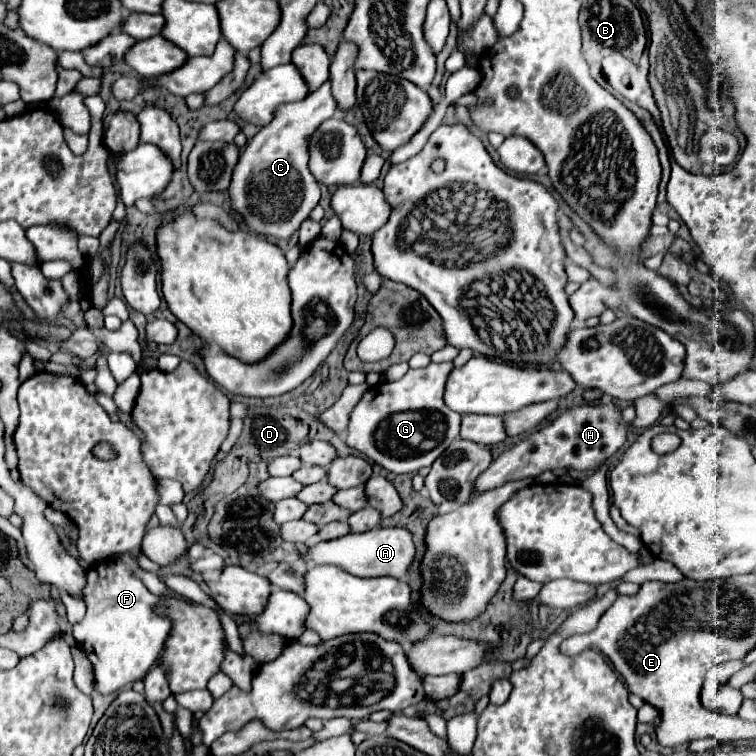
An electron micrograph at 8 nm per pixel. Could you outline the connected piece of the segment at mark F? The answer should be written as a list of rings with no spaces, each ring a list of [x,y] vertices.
[[[129,552],[89,568],[85,586],[87,614],[73,626],[73,638],[81,644],[93,664],[95,690],[105,696],[129,688],[135,680],[141,680],[149,672],[149,668],[157,662],[171,628],[167,618],[159,618],[151,610],[159,598],[131,574],[133,568],[137,568],[137,562]]]

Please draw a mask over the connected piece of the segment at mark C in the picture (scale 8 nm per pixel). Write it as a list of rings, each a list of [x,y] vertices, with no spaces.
[[[325,82],[305,100],[279,106],[275,118],[247,142],[247,148],[233,170],[229,198],[231,208],[243,216],[251,232],[289,240],[319,204],[321,188],[309,172],[309,140],[327,118],[335,116],[335,112],[337,104],[331,96],[331,86]]]

